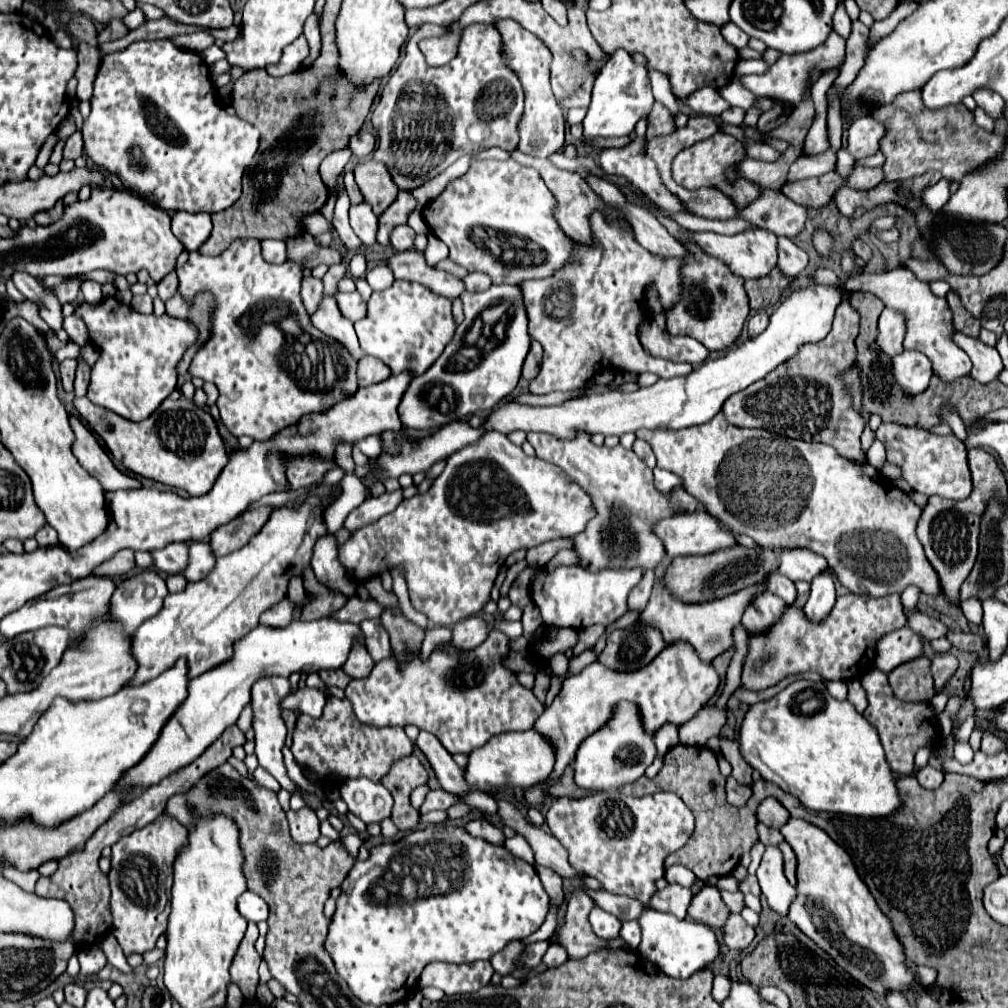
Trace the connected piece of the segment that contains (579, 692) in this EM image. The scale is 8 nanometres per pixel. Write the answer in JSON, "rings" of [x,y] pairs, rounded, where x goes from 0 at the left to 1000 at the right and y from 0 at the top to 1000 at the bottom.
{"rings":[[[662,641],[646,659],[626,669],[600,665],[600,661],[588,657],[582,663],[578,663],[574,669],[563,671],[557,688],[551,690],[549,698],[541,702],[541,706],[533,712],[529,720],[529,724],[541,730],[549,740],[551,762],[541,774],[519,784],[521,794],[527,800],[541,798],[541,794],[545,792],[543,784],[549,780],[549,776],[555,776],[563,758],[568,756],[574,738],[602,716],[608,698],[616,694],[632,696],[634,704],[638,706],[638,718],[642,726],[652,726],[658,716],[678,718],[686,710],[689,710],[691,704],[695,704],[703,696],[703,692],[711,687],[711,681],[713,681],[713,671],[709,663],[705,659],[695,657],[689,645],[686,645],[686,641]]]}

